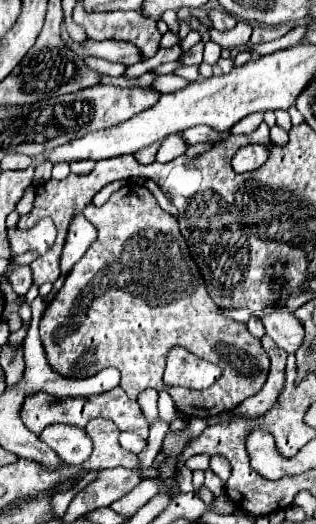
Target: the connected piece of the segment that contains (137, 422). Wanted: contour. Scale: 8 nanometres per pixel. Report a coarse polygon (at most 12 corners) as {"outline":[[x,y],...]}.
{"outline":[[123,388],[89,398],[35,394],[21,416],[37,436],[49,424],[113,420],[147,438],[141,406]]}

